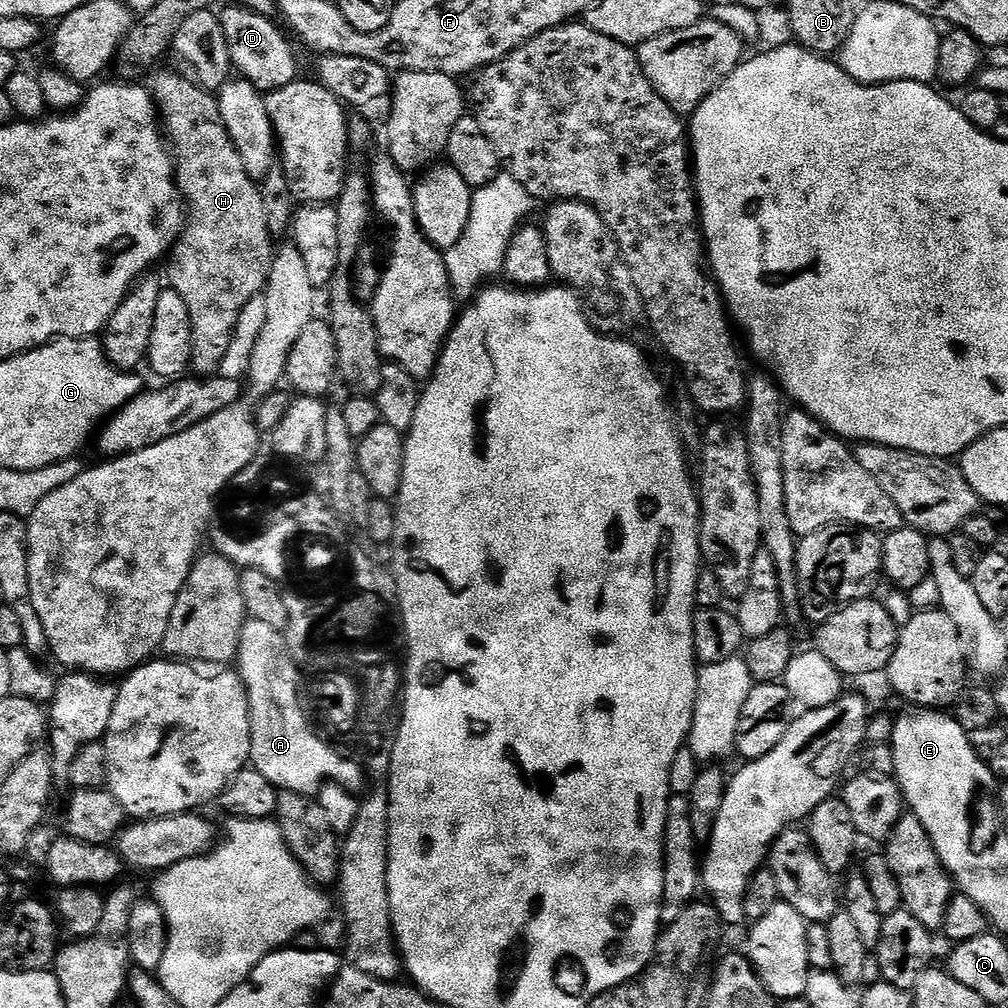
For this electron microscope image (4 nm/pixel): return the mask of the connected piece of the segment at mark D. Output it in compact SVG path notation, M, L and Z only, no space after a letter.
M243 4L230 6L219 13L223 33L226 34L232 65L262 93L273 92L293 83L298 77L298 60L292 46L277 24L267 13L256 12Z

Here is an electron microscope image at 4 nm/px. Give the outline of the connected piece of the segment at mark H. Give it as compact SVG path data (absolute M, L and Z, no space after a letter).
M164 76L154 87L158 116L174 149L176 184L180 187L180 194L190 213L184 233L167 261L167 283L175 292L182 294L182 302L186 302L186 310L190 310L191 371L197 377L211 378L219 373L222 358L226 358L226 350L230 350L230 342L238 326L238 314L242 314L246 302L261 295L268 285L268 275L274 259L274 239L267 226L266 206L263 205L261 189L257 181L246 174L246 166L242 166L242 158L226 126L220 121L217 97L211 91L201 88L195 79L185 76Z

